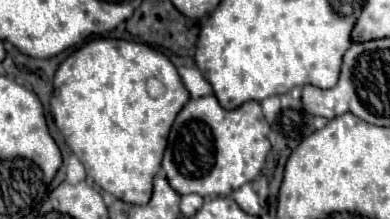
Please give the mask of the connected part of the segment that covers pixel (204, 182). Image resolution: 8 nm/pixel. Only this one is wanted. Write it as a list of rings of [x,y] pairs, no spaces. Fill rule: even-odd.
[[[212,94],[196,100],[192,98],[172,124],[162,170],[180,196],[192,192],[204,198],[230,196],[246,182],[252,182],[262,170],[270,152],[268,132],[270,124],[264,120],[262,108],[254,100],[244,102],[234,110],[226,110]]]

